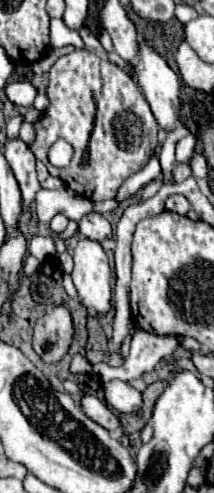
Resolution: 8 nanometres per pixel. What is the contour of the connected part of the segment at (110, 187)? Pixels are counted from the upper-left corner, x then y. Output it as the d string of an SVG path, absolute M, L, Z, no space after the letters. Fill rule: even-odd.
M75 49L73 53L57 59L51 67L47 97L49 106L40 121L35 123L36 138L29 149L39 161L43 161L51 176L61 177L77 195L91 201L113 199L121 183L147 165L157 145L159 127L141 87L133 81L127 69L97 57L89 49ZM57 139L65 139L73 147L71 166L74 167L59 169L49 163L48 151ZM86 148L89 159L87 164L83 164Z

